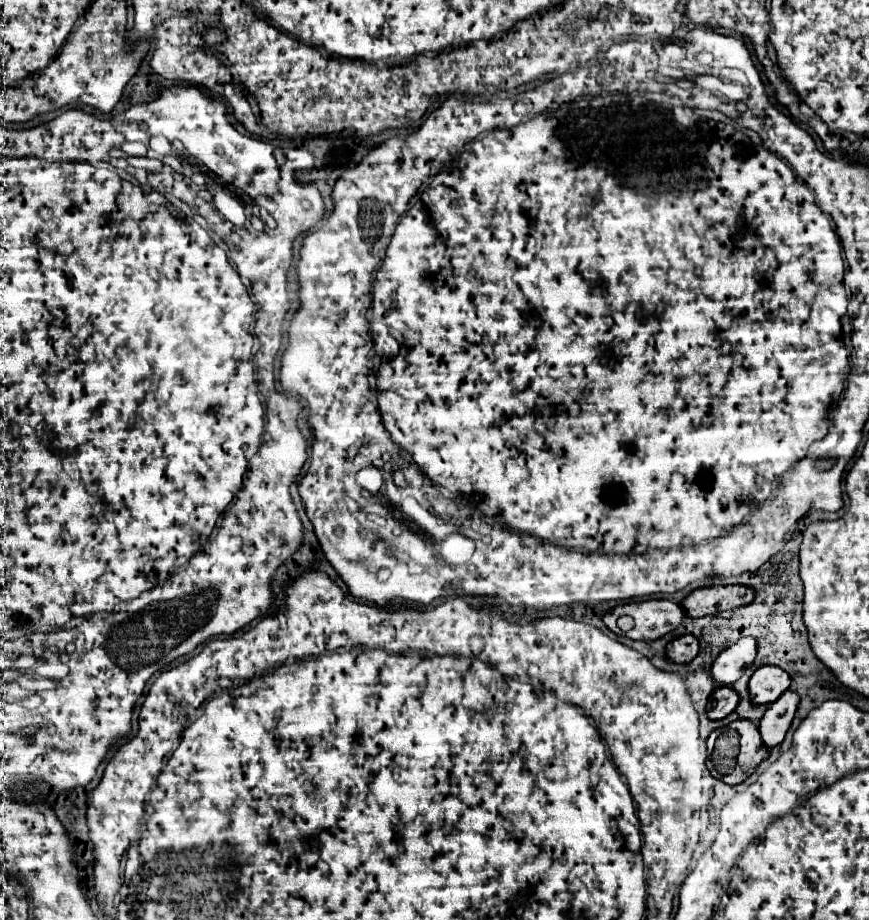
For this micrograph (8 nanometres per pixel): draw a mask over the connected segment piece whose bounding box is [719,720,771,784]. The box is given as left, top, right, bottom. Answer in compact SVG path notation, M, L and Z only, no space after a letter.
M735 720L729 724L729 728L735 728L741 736L741 750L739 750L739 756L737 756L737 766L731 774L725 774L725 776L719 776L725 784L739 784L743 782L753 770L755 766L765 760L769 756L769 748L763 746L763 740L761 740L761 734L759 734L759 728L757 724L751 724L747 720Z

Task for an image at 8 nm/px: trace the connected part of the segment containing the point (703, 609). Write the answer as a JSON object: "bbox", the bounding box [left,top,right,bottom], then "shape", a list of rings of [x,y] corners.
{"bbox":[681,584,755,618],"shape":[[[733,584],[733,586],[697,588],[681,604],[689,616],[699,618],[699,616],[707,616],[707,614],[713,616],[713,614],[725,612],[725,610],[735,610],[753,600],[755,600],[755,590],[751,590],[749,586],[743,586],[743,584]]]}

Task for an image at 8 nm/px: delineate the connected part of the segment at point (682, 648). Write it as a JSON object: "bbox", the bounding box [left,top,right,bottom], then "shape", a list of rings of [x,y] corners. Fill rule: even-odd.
{"bbox":[667,634,699,664],"shape":[[[685,634],[685,636],[677,636],[673,642],[667,644],[667,658],[673,660],[673,662],[679,662],[679,664],[685,664],[685,662],[691,662],[699,652],[699,640],[691,634]]]}

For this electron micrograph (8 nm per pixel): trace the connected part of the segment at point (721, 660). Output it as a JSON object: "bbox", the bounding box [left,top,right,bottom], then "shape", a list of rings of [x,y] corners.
{"bbox":[711,636,757,686],"shape":[[[753,636],[739,638],[733,646],[725,648],[713,662],[711,672],[715,682],[723,686],[733,684],[753,664],[755,656],[757,656],[757,640]]]}

